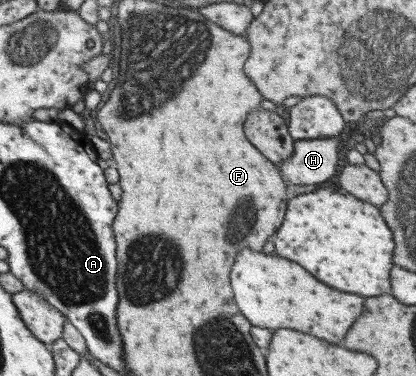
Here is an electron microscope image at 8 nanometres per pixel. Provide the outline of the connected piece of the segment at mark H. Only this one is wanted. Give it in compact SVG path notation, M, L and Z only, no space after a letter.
M340 135L335 138L315 138L294 141L290 158L279 163L279 172L289 184L309 186L320 184L337 174L337 147Z

